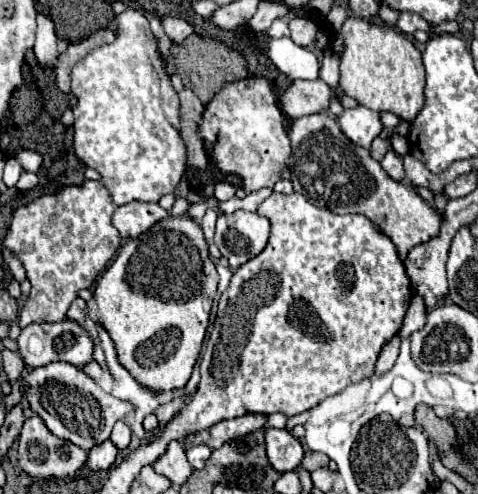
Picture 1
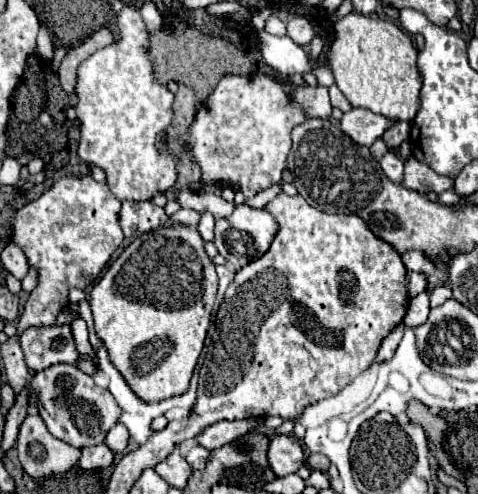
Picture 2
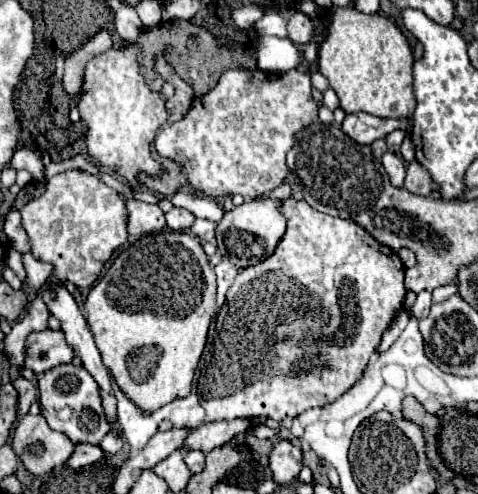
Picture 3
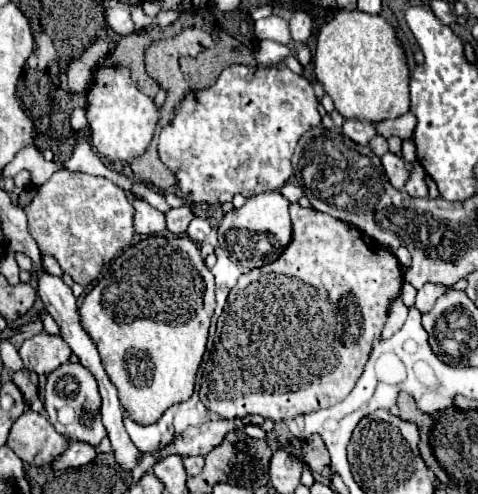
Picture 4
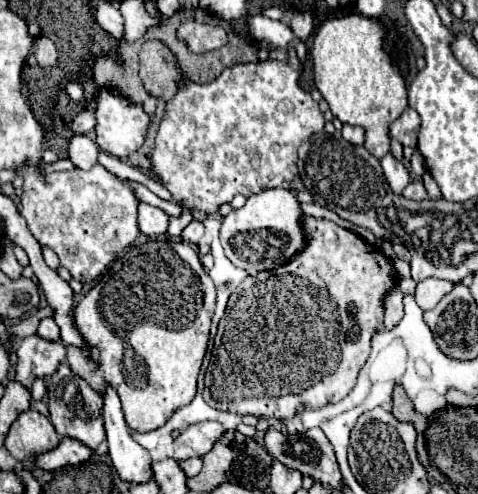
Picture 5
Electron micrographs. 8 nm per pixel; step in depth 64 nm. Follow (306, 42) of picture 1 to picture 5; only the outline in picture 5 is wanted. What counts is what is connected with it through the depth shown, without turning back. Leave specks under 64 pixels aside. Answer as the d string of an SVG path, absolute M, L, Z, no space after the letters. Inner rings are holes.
M304 12L294 14L294 16L292 16L292 22L290 22L290 28L292 28L292 32L294 32L296 38L308 40L308 36L312 34L312 28L314 28L312 16L310 16L310 14L304 14Z

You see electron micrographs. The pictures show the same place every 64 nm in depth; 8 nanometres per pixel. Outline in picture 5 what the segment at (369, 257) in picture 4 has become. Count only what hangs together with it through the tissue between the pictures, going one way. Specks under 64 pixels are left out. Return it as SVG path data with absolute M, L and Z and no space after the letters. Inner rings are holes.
M306 216L304 218L304 230L306 230L306 240L308 246L296 254L286 266L280 266L272 272L260 272L256 276L246 278L230 296L224 318L218 324L218 334L214 340L214 350L212 350L212 362L206 370L206 388L204 388L204 400L218 410L224 412L234 412L234 414L252 414L258 418L276 418L276 420L284 420L284 418L292 418L304 404L312 406L312 408L320 408L326 406L328 402L338 402L342 400L356 384L358 372L364 366L368 354L370 354L370 338L372 334L378 330L380 322L382 322L382 298L386 296L386 292L394 286L396 276L392 270L390 260L372 244L364 242L358 234L340 228L338 224L330 222L330 220L320 220L320 218L312 218Z

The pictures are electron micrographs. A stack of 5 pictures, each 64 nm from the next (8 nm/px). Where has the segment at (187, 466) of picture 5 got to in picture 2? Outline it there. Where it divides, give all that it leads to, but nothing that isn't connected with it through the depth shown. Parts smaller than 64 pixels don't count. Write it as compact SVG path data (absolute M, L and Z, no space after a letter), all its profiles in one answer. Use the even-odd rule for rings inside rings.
M194 446L190 452L188 452L188 456L186 456L186 462L190 464L190 468L192 470L202 470L204 466L206 466L206 458L208 458L208 450L206 448L202 448L202 446Z

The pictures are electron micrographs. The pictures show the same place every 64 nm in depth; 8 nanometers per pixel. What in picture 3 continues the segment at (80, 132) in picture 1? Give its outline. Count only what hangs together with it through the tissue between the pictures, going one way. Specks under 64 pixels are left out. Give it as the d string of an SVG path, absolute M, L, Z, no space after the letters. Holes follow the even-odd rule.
M123 5L114 12L114 26L124 46L118 50L108 50L86 66L82 98L78 110L82 120L88 124L86 134L86 152L102 166L116 170L124 176L130 186L138 184L138 174L146 172L150 176L160 176L162 166L152 158L152 142L156 130L166 122L168 112L164 108L164 98L160 92L150 92L144 76L140 74L140 66L136 60L136 46L132 44L140 32L142 22L136 10Z

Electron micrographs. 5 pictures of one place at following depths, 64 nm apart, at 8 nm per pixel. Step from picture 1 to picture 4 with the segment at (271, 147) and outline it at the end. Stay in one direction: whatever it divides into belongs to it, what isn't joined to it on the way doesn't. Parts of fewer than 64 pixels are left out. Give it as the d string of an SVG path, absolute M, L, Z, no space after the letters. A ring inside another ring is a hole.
M228 66L214 86L188 92L174 110L174 120L162 126L158 136L160 160L174 172L178 194L188 204L204 204L208 208L232 202L236 194L250 198L254 194L266 192L268 188L276 190L284 186L284 182L288 182L288 178L294 174L290 158L300 136L322 124L312 84L286 66Z

